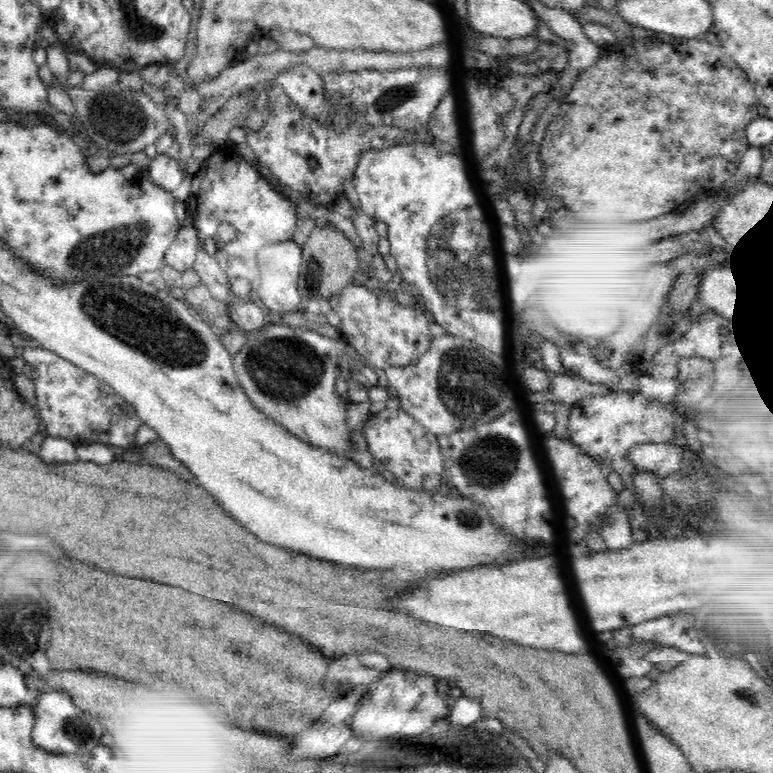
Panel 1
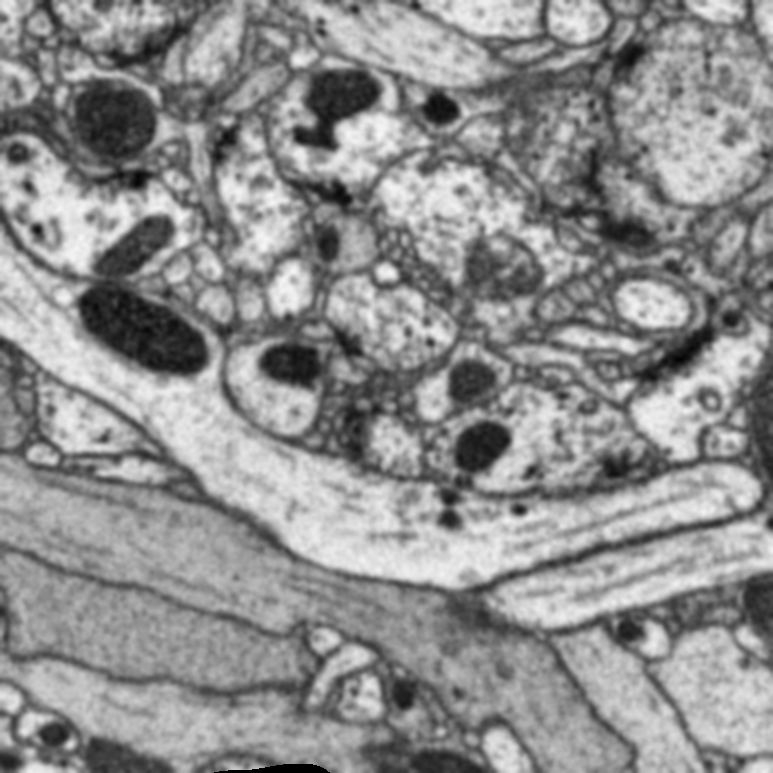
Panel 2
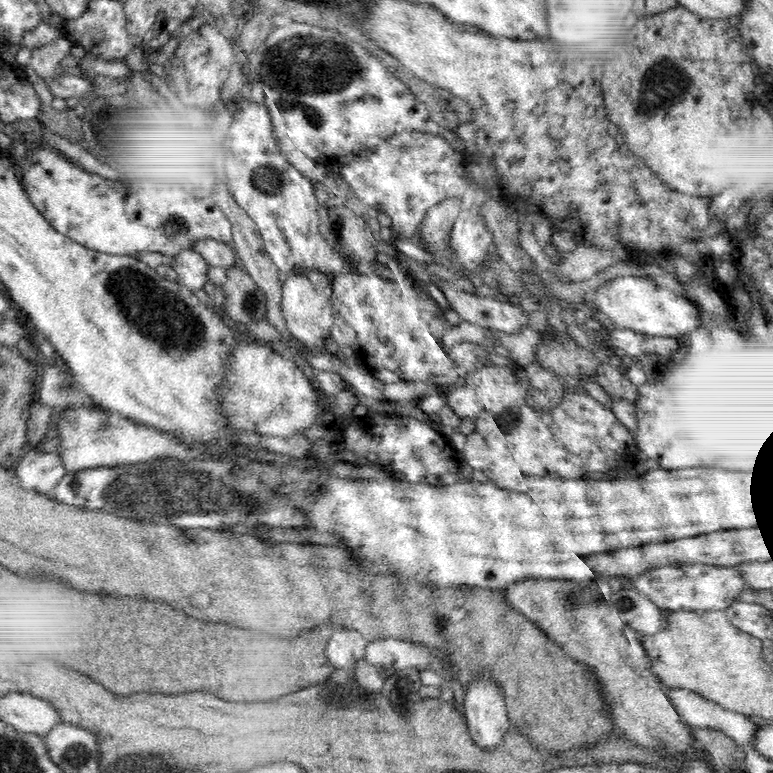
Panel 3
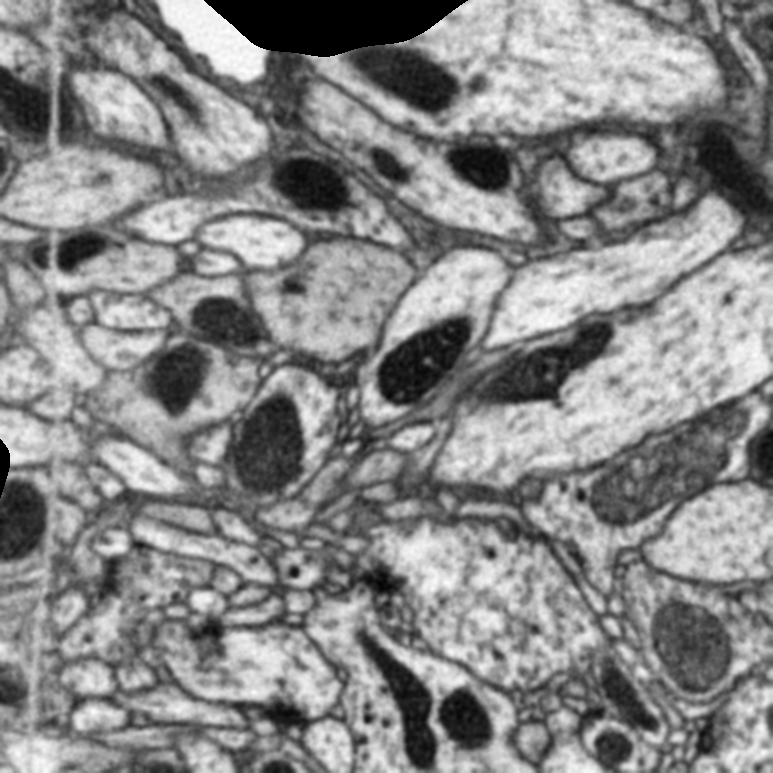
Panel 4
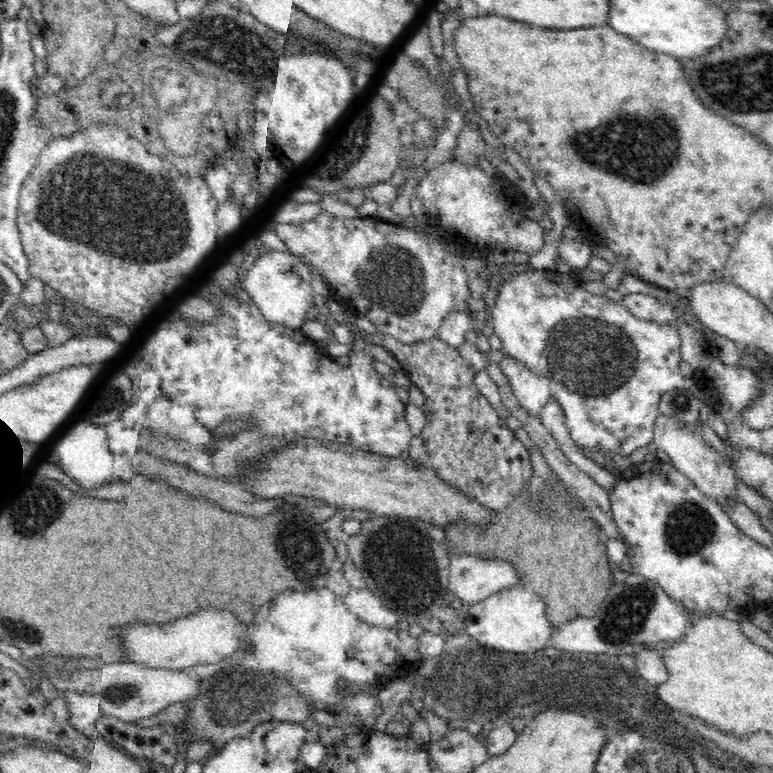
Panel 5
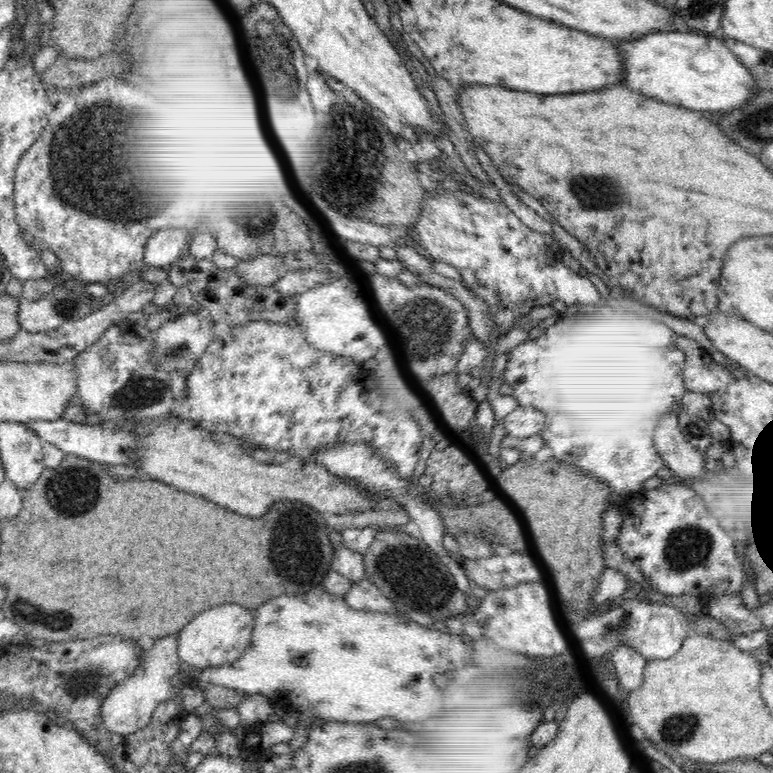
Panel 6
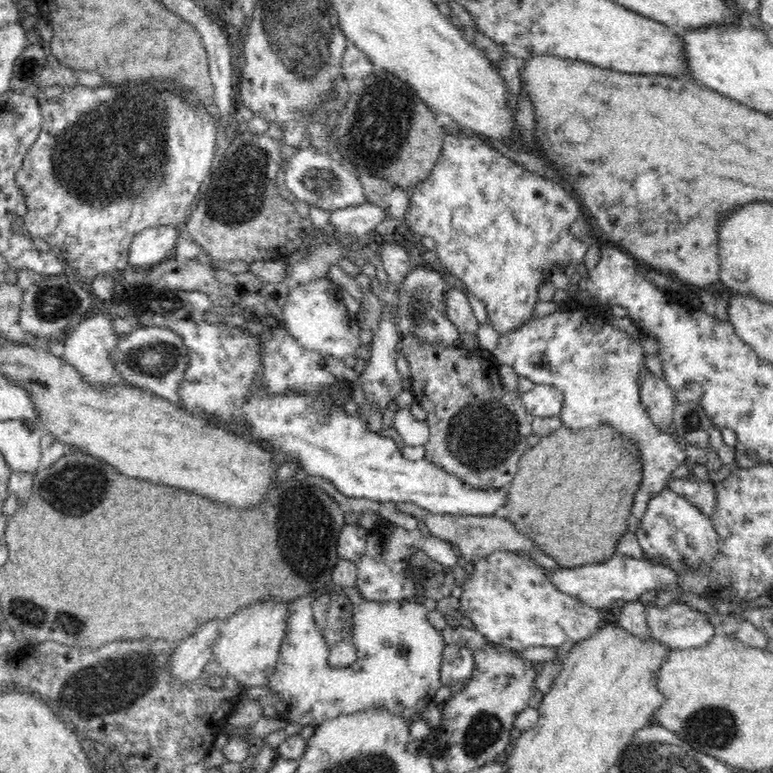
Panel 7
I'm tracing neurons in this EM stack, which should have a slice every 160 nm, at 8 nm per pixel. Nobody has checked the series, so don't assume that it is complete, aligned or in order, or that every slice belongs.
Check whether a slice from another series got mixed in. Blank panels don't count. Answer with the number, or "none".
4

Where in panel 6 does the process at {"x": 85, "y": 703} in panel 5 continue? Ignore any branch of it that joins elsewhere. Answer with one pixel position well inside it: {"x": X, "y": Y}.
{"x": 130, "y": 708}

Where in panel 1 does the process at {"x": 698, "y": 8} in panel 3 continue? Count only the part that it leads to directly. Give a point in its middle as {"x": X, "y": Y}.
{"x": 686, "y": 14}

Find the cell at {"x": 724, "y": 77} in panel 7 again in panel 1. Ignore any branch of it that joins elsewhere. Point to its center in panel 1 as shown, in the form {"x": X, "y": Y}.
{"x": 494, "y": 13}

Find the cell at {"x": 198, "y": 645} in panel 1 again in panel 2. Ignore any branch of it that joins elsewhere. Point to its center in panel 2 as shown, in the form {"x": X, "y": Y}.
{"x": 134, "y": 634}

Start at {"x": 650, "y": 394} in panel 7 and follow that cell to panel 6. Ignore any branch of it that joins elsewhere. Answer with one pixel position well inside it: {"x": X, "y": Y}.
{"x": 689, "y": 465}

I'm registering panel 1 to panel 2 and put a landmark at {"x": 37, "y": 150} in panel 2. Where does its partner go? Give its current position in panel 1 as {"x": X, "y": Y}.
{"x": 42, "y": 142}

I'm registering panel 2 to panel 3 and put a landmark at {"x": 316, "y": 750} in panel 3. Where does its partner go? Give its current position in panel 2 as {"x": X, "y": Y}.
{"x": 302, "y": 732}

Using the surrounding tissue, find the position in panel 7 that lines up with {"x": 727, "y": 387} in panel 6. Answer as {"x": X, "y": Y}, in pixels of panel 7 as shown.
{"x": 722, "y": 369}

